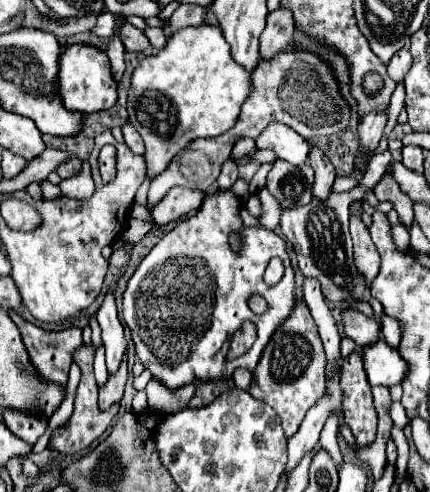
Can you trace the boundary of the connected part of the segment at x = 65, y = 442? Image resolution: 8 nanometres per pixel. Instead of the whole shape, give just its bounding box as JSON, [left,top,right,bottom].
[50,345,118,453]

